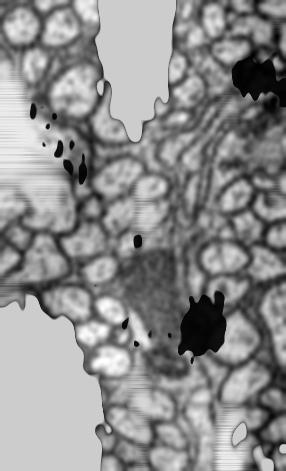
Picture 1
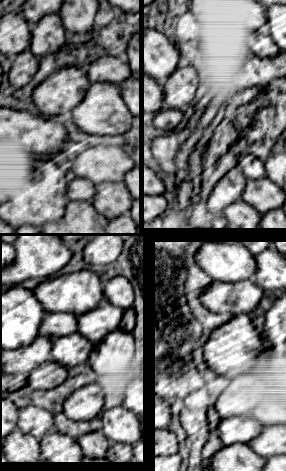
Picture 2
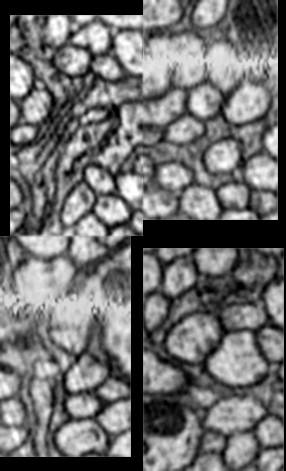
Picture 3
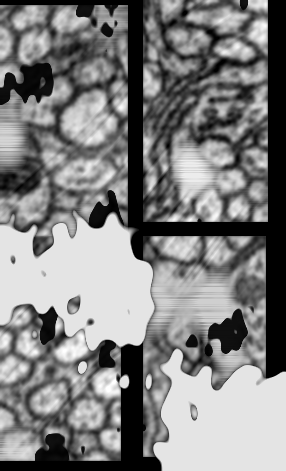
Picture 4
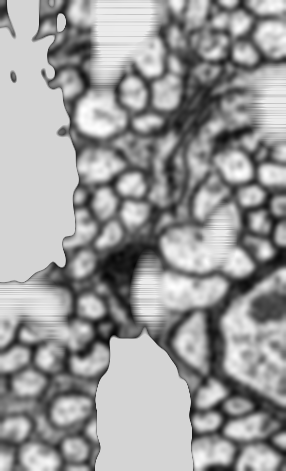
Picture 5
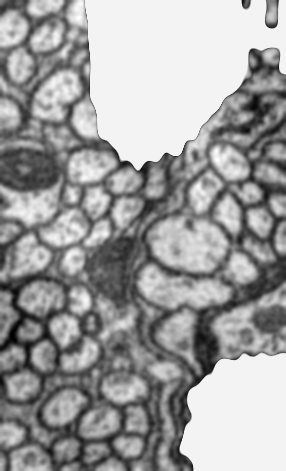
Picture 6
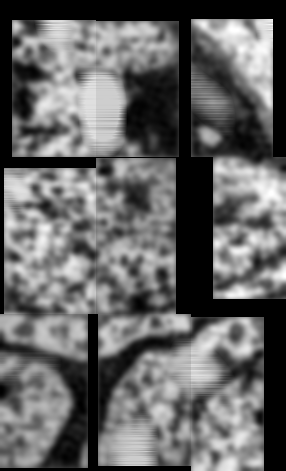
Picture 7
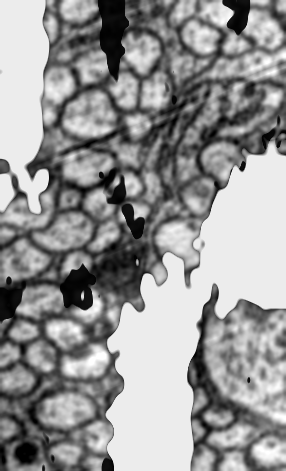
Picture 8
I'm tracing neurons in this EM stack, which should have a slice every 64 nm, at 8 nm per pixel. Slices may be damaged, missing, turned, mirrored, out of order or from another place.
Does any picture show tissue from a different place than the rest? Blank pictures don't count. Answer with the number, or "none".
7

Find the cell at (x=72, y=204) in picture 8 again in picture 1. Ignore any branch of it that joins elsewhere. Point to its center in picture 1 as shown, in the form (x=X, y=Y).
(x=93, y=209)

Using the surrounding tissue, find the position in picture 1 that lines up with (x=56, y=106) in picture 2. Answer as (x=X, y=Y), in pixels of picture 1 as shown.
(x=68, y=109)

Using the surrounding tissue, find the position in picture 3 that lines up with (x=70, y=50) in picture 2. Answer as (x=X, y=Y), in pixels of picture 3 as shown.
(x=205, y=294)

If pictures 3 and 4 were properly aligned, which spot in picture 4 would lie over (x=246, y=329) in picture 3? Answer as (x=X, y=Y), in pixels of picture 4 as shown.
(x=103, y=84)

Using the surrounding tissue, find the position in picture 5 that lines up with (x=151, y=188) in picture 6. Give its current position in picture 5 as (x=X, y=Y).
(x=152, y=194)

